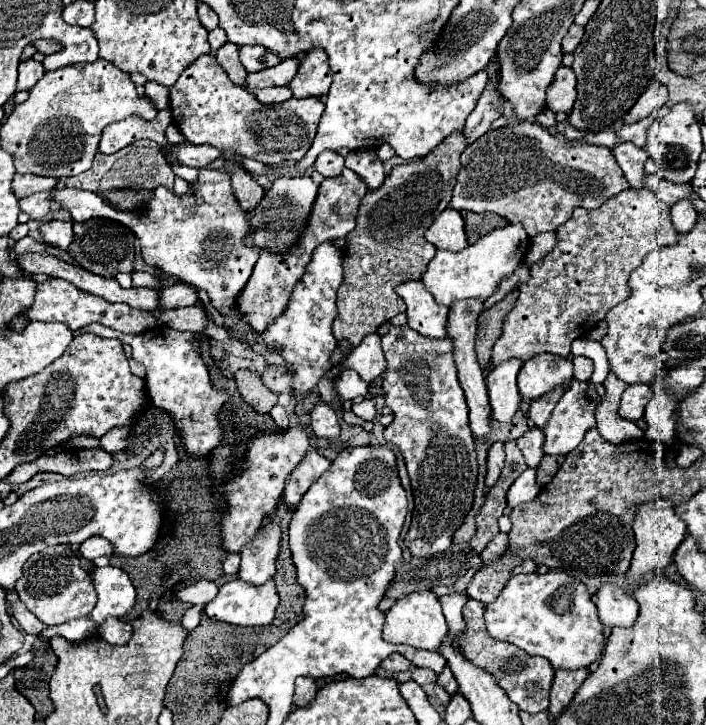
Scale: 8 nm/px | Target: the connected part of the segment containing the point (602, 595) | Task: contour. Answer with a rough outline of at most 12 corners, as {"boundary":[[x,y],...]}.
{"boundary":[[613,585],[595,597],[603,627],[633,627],[639,603]]}

